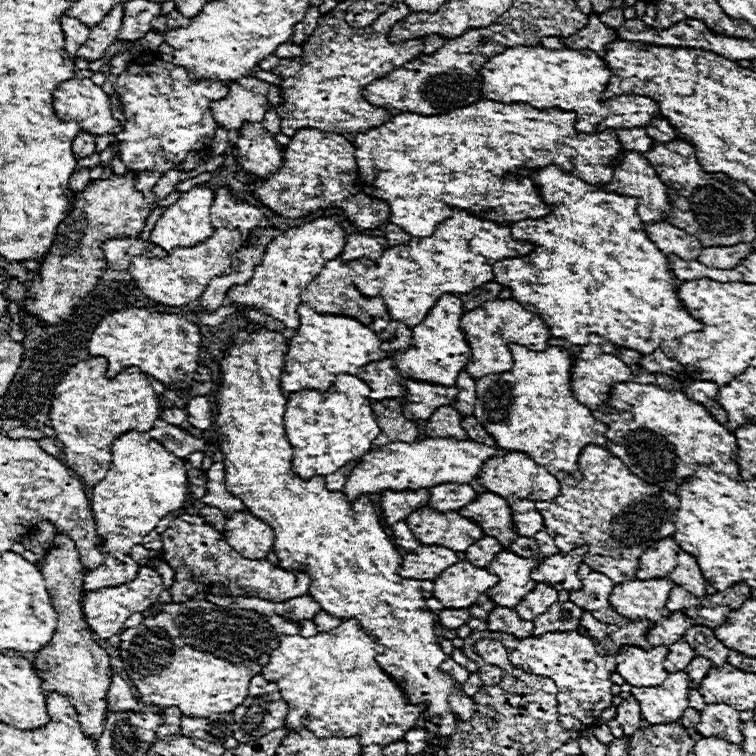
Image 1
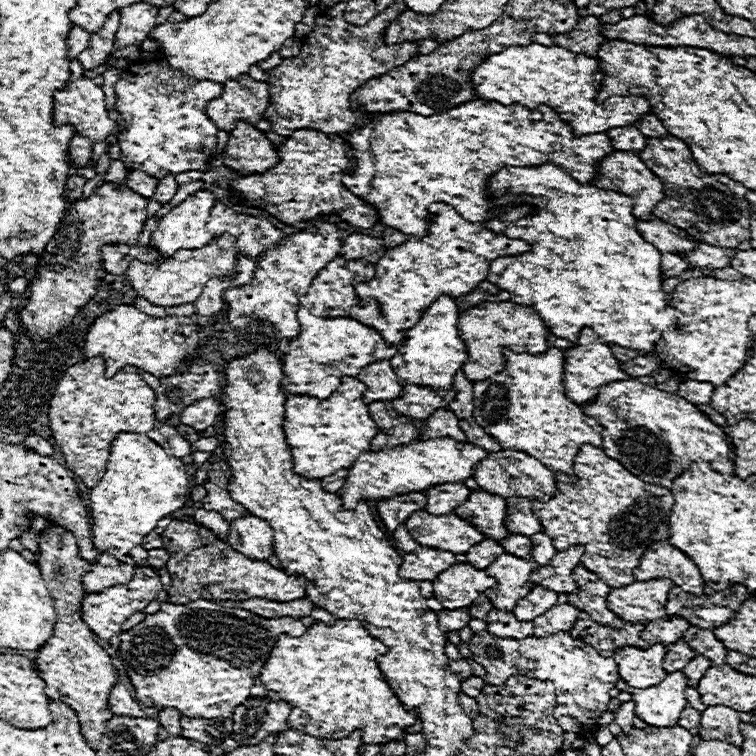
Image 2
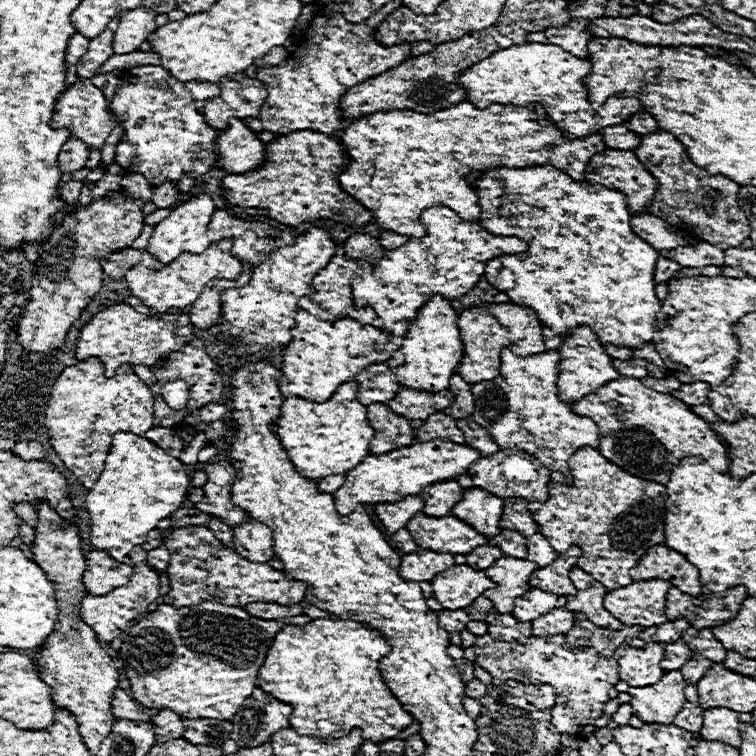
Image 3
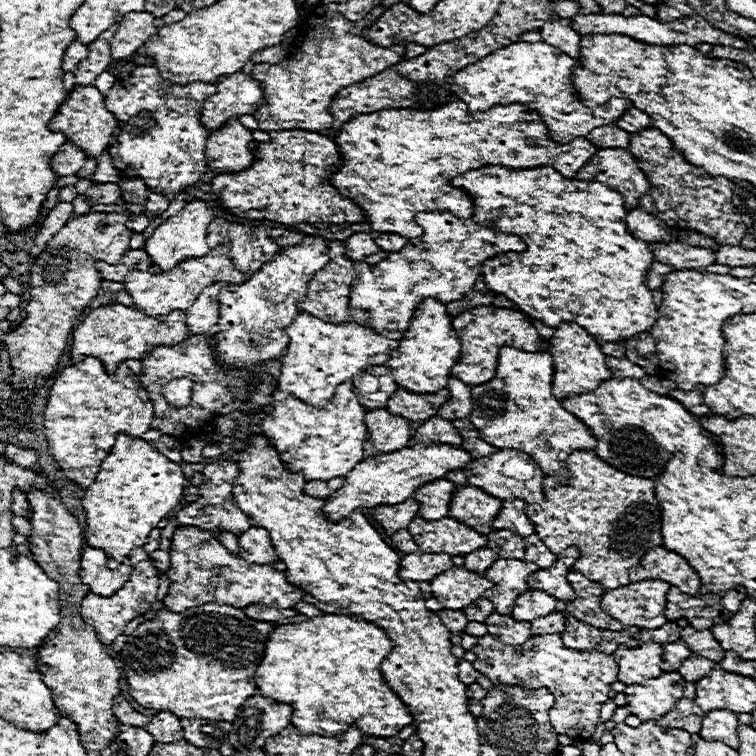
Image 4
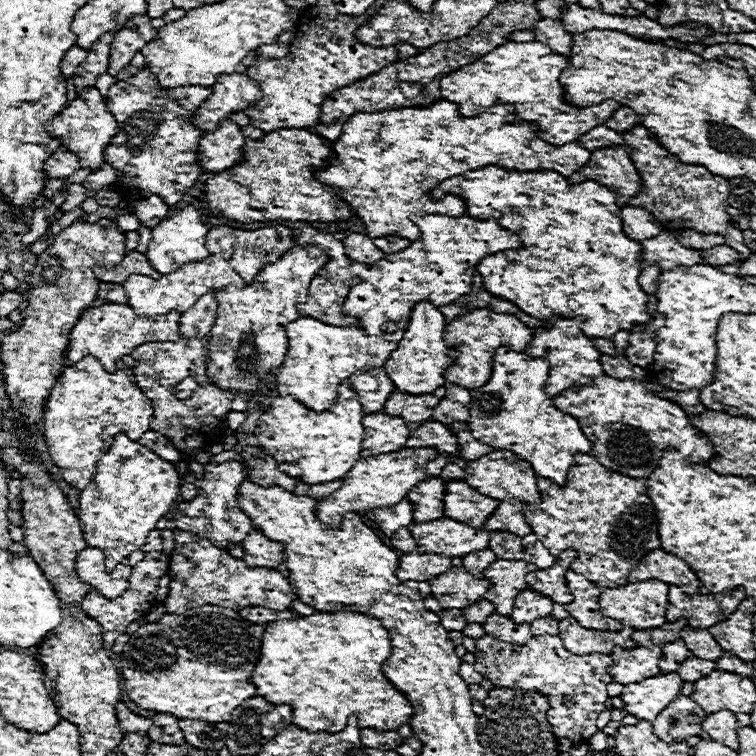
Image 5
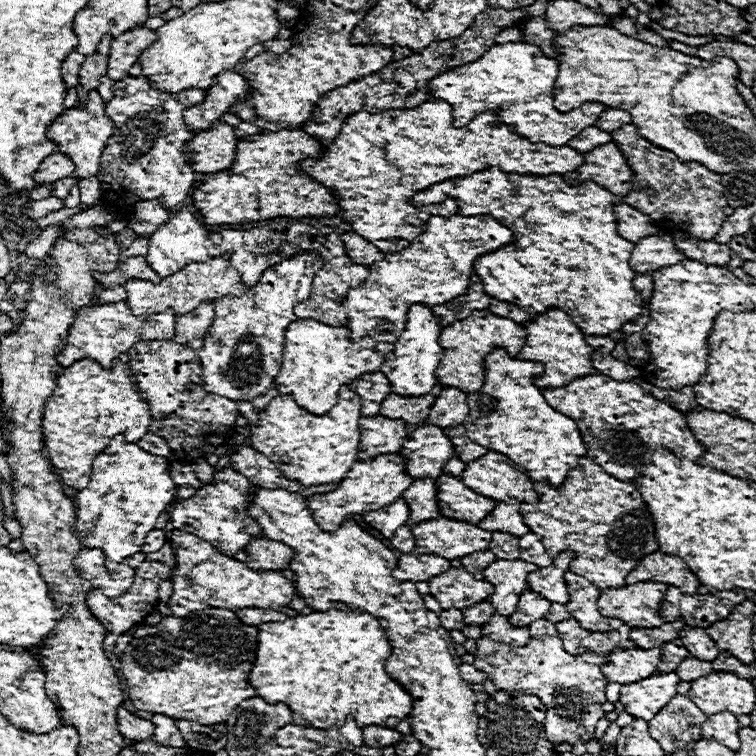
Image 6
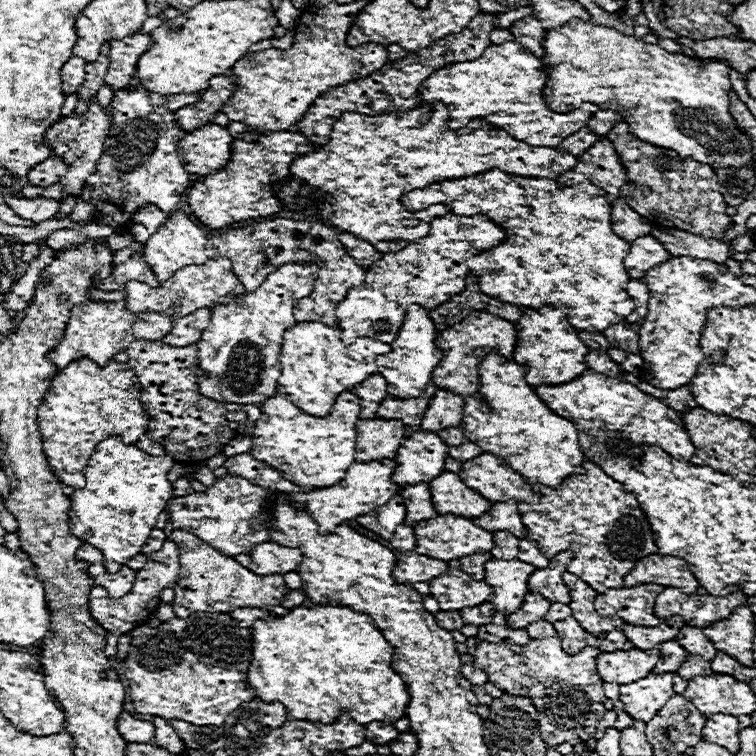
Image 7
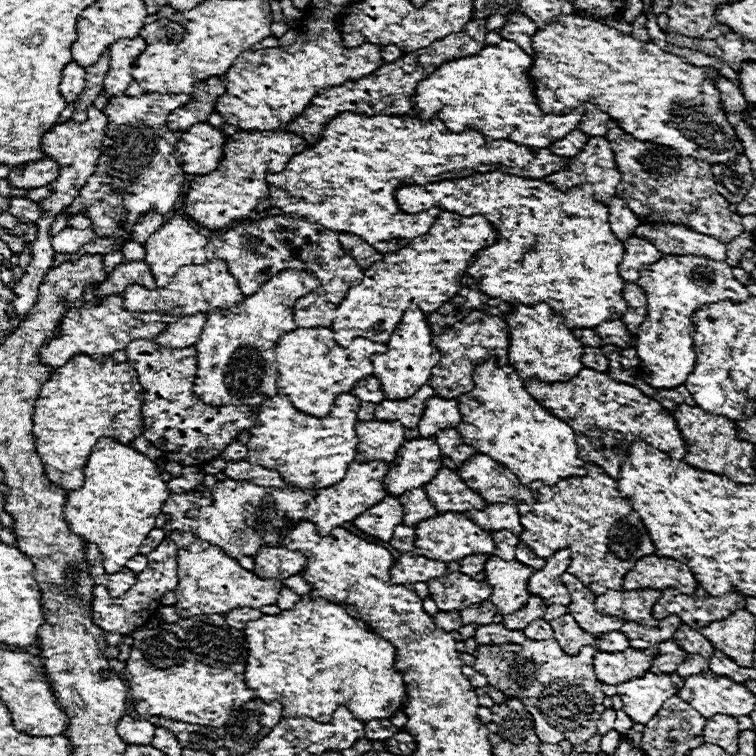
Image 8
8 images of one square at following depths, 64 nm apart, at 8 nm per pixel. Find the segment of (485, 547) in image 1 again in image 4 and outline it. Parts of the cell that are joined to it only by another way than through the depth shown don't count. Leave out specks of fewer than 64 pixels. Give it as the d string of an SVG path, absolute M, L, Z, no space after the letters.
M484 548L484 550L474 550L472 554L464 556L464 566L476 574L484 574L484 570L488 570L488 566L492 566L492 562L496 562L496 558L500 558L494 550Z

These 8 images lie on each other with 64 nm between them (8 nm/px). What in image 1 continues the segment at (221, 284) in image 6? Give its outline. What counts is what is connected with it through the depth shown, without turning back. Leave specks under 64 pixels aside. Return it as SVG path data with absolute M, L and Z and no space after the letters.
M218 228L210 238L204 242L198 242L188 248L174 248L166 258L148 258L148 256L134 256L130 260L130 276L136 280L140 290L154 302L164 306L186 306L192 304L202 296L206 286L214 276L220 276L228 272L228 266L232 262L230 254L240 248L240 232Z

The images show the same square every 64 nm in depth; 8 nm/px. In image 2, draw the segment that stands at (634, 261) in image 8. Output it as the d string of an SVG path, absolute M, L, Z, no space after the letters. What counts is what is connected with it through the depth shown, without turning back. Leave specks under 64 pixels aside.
M744 242L744 244L736 246L736 248L718 248L718 246L700 244L698 250L694 250L684 260L692 262L694 266L700 266L700 268L728 268L730 260L736 256L736 252L750 250L750 248L752 248L750 242Z

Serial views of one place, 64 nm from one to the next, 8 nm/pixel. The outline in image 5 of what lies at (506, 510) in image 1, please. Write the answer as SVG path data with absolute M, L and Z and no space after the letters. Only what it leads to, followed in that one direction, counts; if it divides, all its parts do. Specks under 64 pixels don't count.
M448 480L448 496L444 502L444 512L452 520L484 530L484 522L494 514L498 504L500 502L496 502L496 498L486 498L478 490L472 490L472 486L468 486L466 482Z

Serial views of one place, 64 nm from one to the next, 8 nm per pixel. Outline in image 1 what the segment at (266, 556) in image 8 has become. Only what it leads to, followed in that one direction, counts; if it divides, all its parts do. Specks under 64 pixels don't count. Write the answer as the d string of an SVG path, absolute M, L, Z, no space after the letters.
M236 512L226 516L224 540L244 558L266 558L272 550L272 528L250 512Z

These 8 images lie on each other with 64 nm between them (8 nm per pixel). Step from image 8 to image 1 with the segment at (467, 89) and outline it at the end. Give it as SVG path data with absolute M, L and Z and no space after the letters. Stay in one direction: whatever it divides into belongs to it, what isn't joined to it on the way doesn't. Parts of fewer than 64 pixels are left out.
M516 46L516 48L506 48L502 54L494 56L490 62L484 64L482 70L482 82L484 82L484 96L488 100L496 102L524 102L530 106L536 106L538 110L542 108L560 108L560 110L576 110L578 120L576 120L576 130L580 132L592 132L592 130L602 130L602 128L644 128L650 124L650 120L660 116L660 108L652 98L646 96L612 96L608 100L602 98L602 92L608 86L610 70L604 64L604 60L592 52L592 50L548 50L548 48L526 48L526 46Z

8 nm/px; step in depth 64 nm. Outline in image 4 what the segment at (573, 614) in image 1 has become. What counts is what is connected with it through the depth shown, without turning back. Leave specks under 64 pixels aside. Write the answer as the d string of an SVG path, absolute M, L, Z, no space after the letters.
M552 612L544 618L536 618L532 624L532 634L534 636L544 636L544 634L560 634L566 628L566 614L562 612Z

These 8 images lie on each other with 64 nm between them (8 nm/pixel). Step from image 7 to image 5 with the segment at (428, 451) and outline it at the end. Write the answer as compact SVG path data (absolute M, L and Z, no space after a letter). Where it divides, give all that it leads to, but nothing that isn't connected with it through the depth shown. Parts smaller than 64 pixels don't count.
M428 420L424 422L418 430L414 430L406 442L408 448L436 448L440 452L446 452L446 454L452 454L452 452L458 452L460 446L458 446L458 438L452 434L452 430L442 424L442 422L436 422L436 420Z

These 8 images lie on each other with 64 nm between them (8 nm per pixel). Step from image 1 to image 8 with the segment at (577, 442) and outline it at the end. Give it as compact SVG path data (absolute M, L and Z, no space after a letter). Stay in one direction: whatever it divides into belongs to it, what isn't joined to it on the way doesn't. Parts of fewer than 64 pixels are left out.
M490 356L484 364L476 366L472 374L476 382L474 390L458 398L462 422L456 430L460 430L464 442L508 466L524 484L540 480L546 486L554 486L564 478L586 474L584 462L578 458L576 432L528 394L516 368L510 364L496 366L496 362Z

